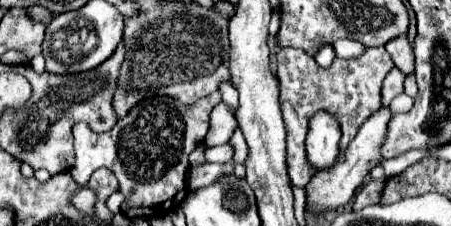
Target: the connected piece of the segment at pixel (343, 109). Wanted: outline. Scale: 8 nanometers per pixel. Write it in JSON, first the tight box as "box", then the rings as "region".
{"box":[277,48,393,188],"region":[[[283,48],[277,54],[277,78],[281,84],[281,112],[287,128],[287,162],[289,162],[289,176],[293,186],[305,188],[309,178],[315,174],[315,168],[307,162],[305,152],[305,136],[309,128],[309,118],[319,112],[327,110],[337,116],[343,138],[341,150],[355,138],[359,126],[367,120],[369,114],[381,108],[381,84],[387,72],[393,68],[393,60],[387,50],[381,48],[365,48],[359,58],[339,60],[335,58],[331,68],[321,68],[307,52],[297,48]]]}

